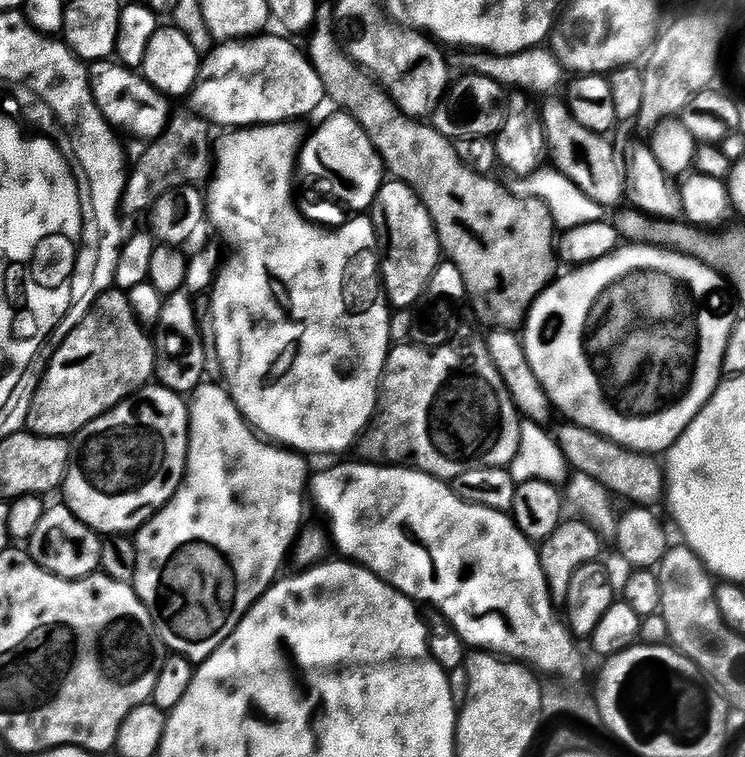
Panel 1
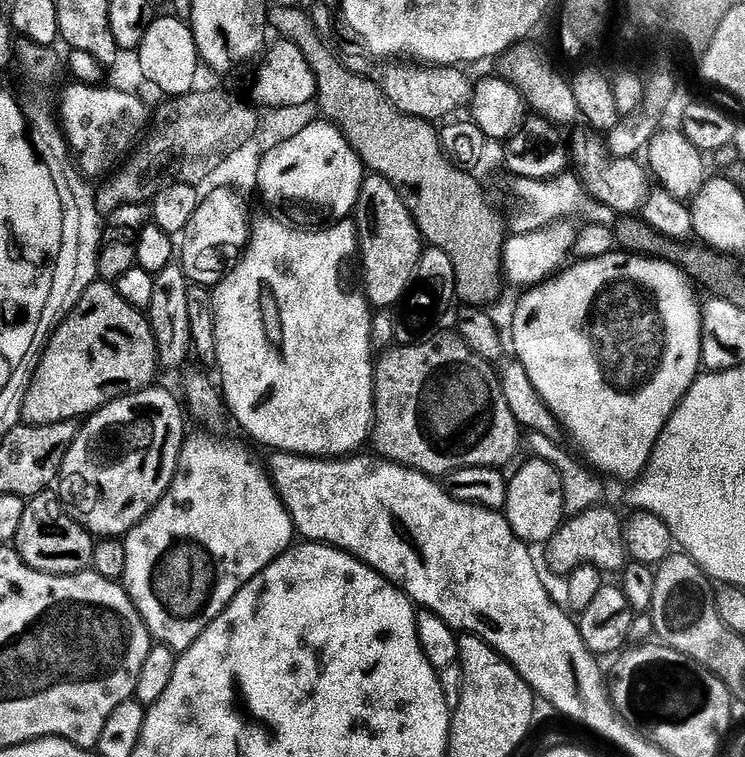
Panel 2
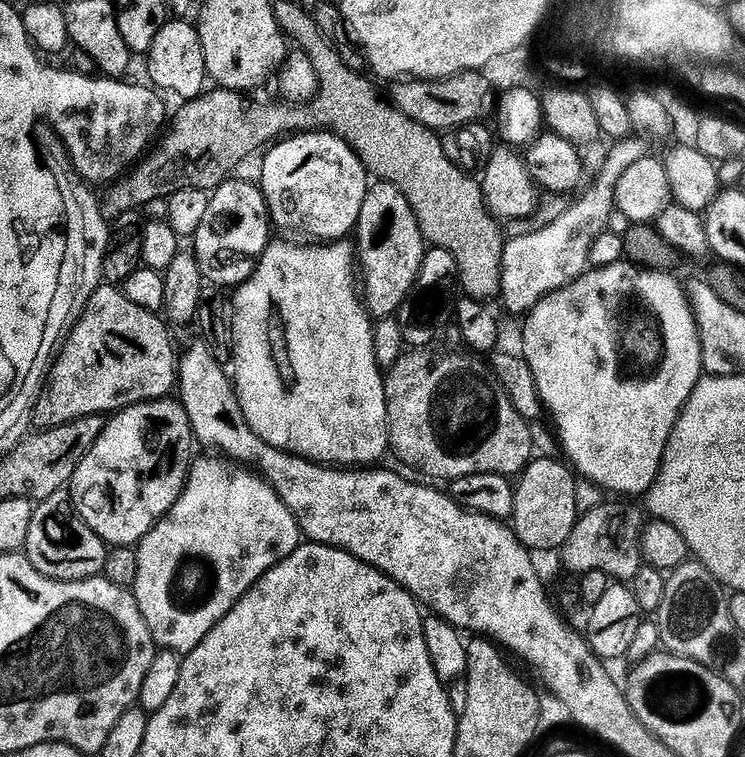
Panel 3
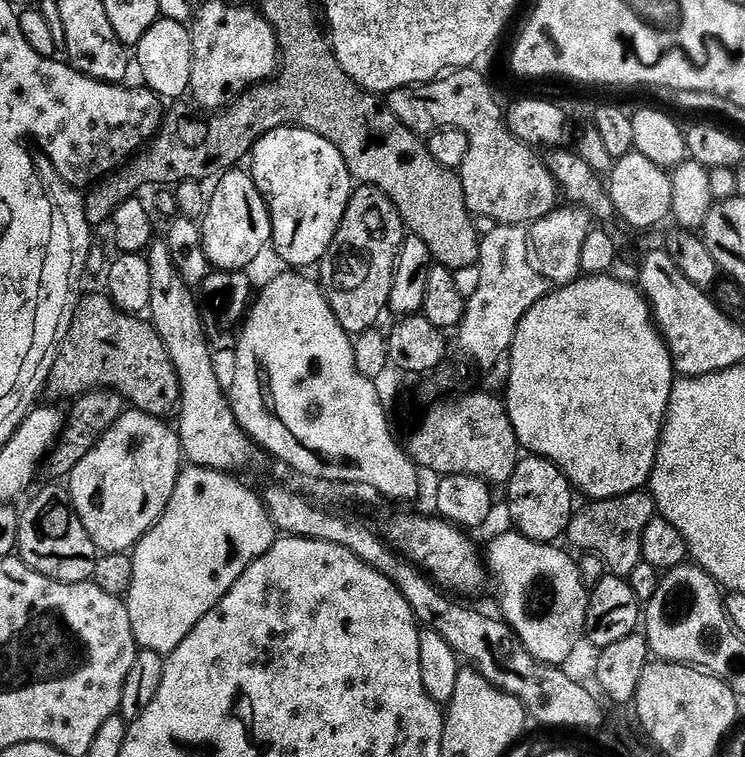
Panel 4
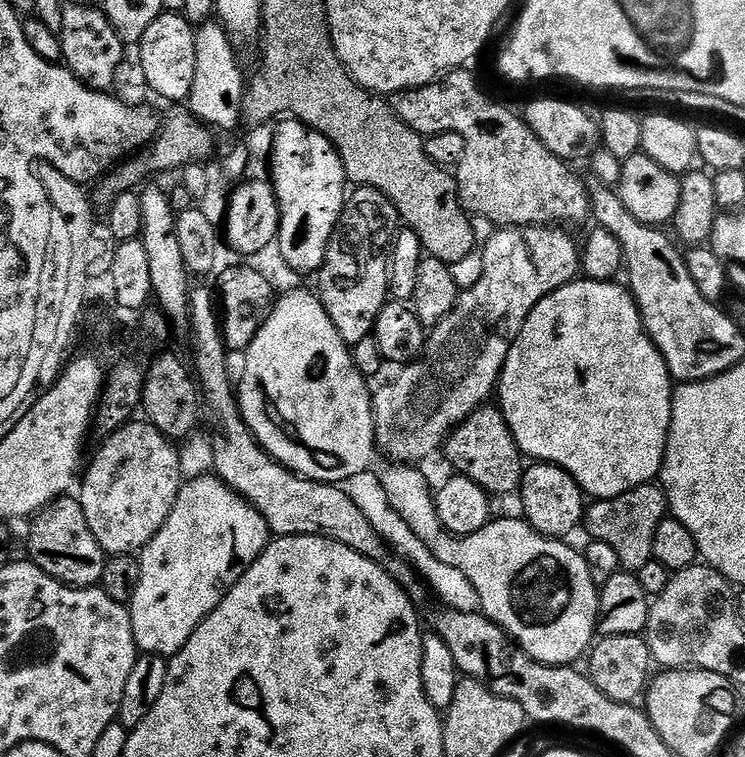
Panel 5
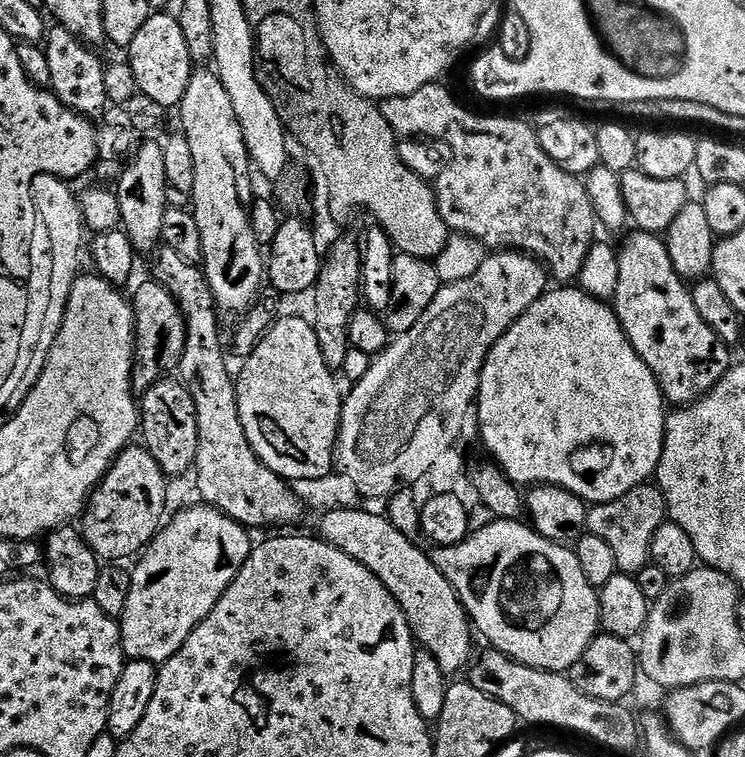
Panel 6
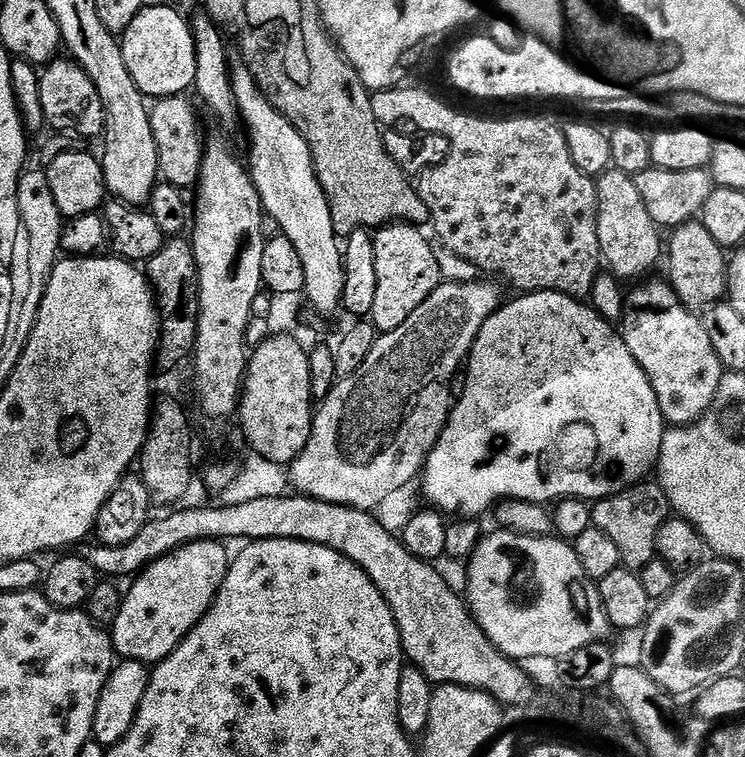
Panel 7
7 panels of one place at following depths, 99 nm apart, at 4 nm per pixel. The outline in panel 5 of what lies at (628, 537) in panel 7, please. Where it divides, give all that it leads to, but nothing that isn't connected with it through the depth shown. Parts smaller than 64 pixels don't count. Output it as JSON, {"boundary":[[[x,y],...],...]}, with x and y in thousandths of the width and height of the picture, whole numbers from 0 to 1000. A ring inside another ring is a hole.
{"boundary":[[[871,637],[850,645],[847,650],[827,655],[823,661],[800,661],[788,667],[783,696],[789,696],[791,709],[803,717],[813,717],[828,733],[831,749],[839,756],[856,758],[862,748],[875,738],[878,705],[894,686],[894,657],[879,638]]]}

